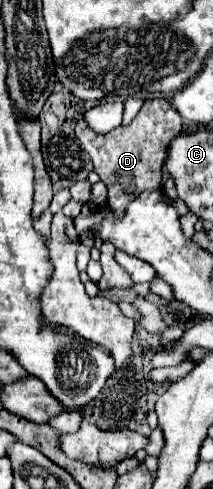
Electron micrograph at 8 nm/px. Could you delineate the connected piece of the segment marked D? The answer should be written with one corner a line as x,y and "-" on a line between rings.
148,98
136,118
126,126
118,126
106,134
96,134
94,130
90,130
84,116
80,116
74,132
84,150
90,154
94,162
94,172
108,188
110,208
114,208
116,214
124,214
126,202
136,198
136,194
148,188
162,188
160,154
164,154
164,142
168,142
168,138
176,138
176,134
182,132
182,118
172,110
172,106
168,106
166,98

